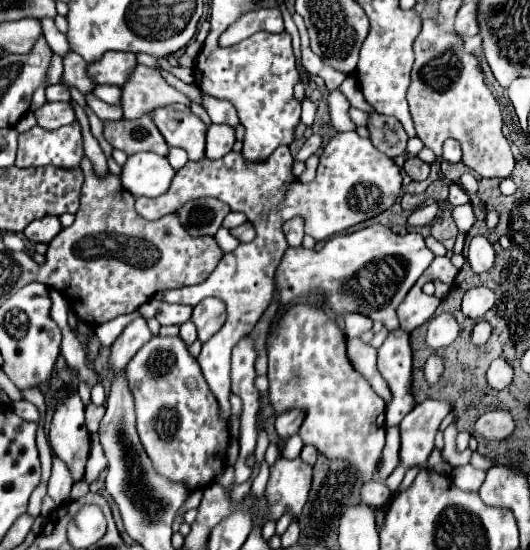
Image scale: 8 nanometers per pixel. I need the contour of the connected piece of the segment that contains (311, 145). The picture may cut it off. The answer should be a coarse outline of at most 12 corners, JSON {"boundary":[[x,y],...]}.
{"boundary":[[314,133],[296,159],[306,161],[322,147],[322,135]]}

